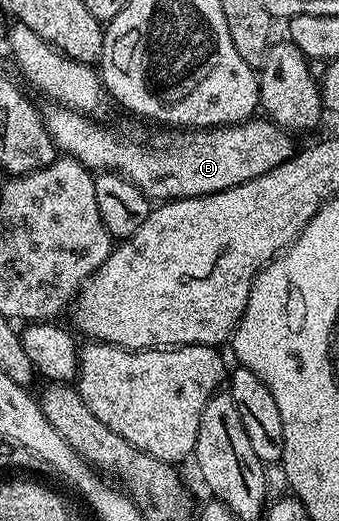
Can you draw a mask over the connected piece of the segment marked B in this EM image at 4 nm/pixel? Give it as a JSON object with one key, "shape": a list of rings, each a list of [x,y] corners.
{"shape":[[[51,107],[51,110],[46,110],[45,120],[49,135],[60,154],[77,159],[84,167],[92,171],[120,173],[122,177],[132,181],[146,197],[159,203],[174,201],[180,197],[200,197],[217,191],[225,191],[249,179],[257,179],[257,175],[265,175],[273,171],[273,167],[285,163],[293,155],[292,134],[286,129],[280,129],[270,119],[262,119],[263,121],[248,119],[241,125],[225,125],[217,129],[184,131],[167,127],[159,131],[163,133],[153,134],[151,142],[142,141],[139,137],[118,137],[113,130],[98,125],[95,122],[98,120],[92,119],[86,113],[74,113],[72,109]]]}

